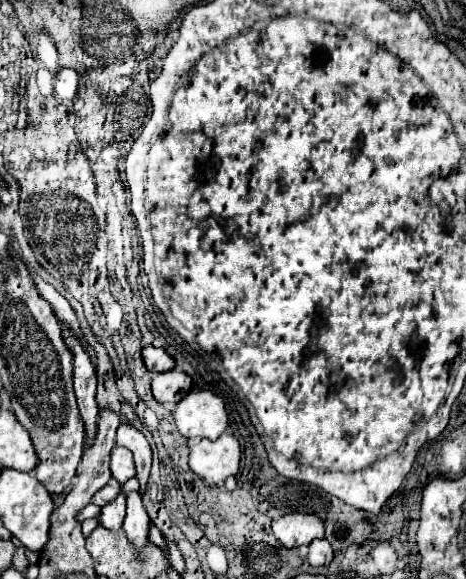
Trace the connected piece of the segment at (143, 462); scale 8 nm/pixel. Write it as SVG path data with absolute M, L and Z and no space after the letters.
M121 422L119 428L117 428L115 444L125 446L133 452L135 466L137 466L137 478L141 482L141 492L143 492L145 484L147 484L149 468L151 468L151 446L149 446L147 438L135 426L131 426L127 422Z

